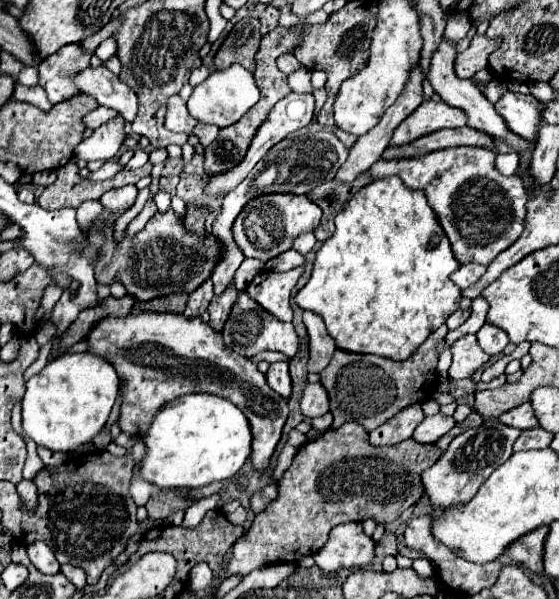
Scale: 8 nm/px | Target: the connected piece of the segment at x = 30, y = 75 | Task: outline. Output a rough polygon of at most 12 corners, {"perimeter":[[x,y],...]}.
{"perimeter":[[25,66],[19,74],[19,84],[37,86],[39,70]]}

